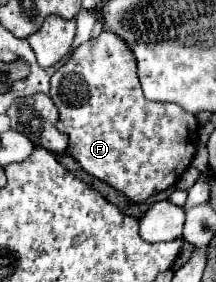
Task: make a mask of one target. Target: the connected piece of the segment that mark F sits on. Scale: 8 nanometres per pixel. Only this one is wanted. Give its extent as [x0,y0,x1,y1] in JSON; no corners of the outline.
[50,31,198,203]

